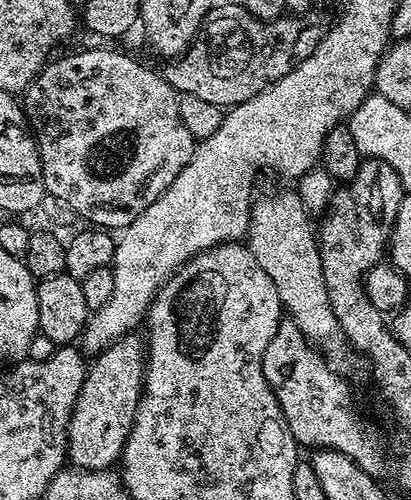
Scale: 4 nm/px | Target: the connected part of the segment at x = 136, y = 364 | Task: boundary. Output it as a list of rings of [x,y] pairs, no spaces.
[[[130,332],[119,341],[113,342],[92,359],[91,365],[85,371],[85,379],[67,427],[67,458],[74,467],[83,470],[107,470],[121,457],[121,450],[133,427],[133,418],[137,415],[137,402],[141,399],[145,376],[147,346],[142,335],[141,338],[139,335],[140,333]]]

